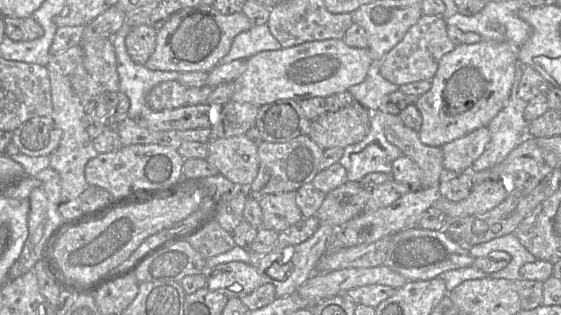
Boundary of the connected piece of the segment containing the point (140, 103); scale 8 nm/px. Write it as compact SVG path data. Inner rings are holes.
M124 23L112 37L112 41L116 54L119 91L130 100L128 116L139 119L148 111L152 111L146 102L149 91L162 82L178 80L183 72L150 70L135 63L128 54L125 44L126 36L131 29L131 26Z

